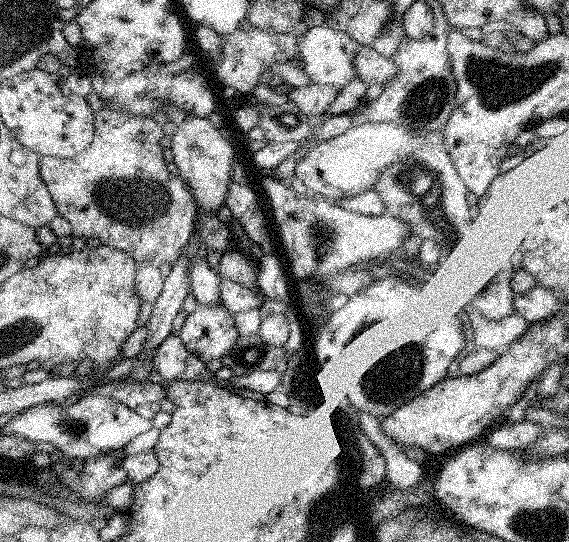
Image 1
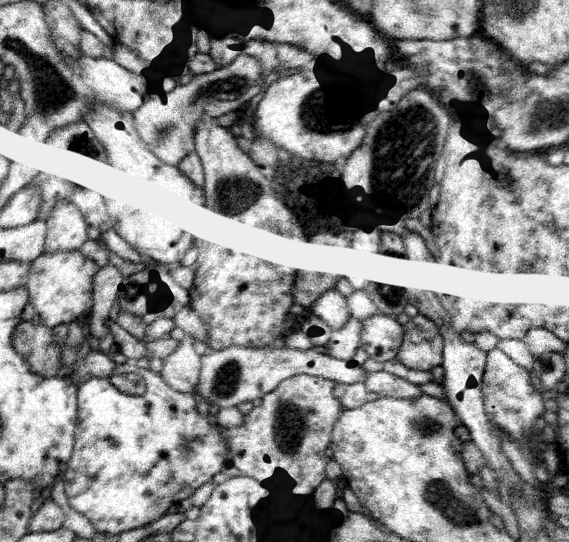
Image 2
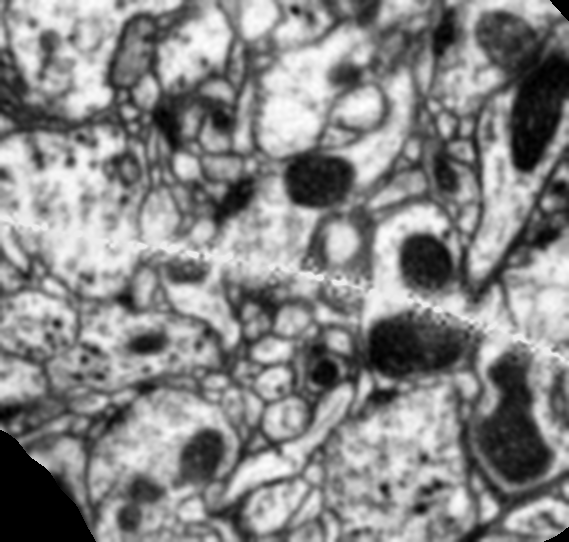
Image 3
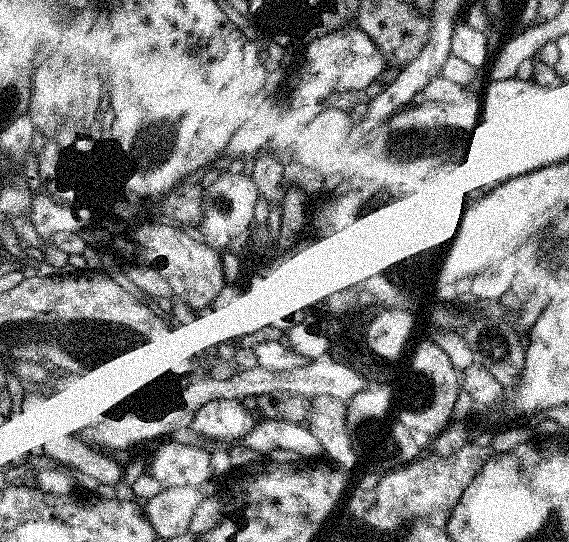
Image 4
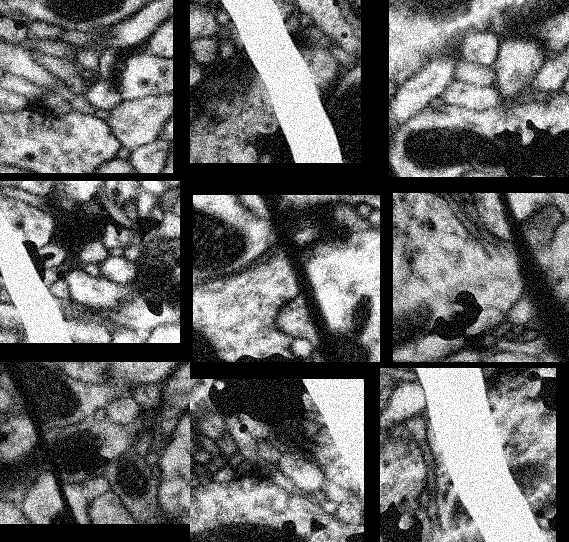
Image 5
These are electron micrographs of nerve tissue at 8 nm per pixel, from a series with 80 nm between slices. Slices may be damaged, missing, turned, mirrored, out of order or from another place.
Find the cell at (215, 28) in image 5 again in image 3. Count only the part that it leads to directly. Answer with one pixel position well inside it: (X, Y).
(285, 419)

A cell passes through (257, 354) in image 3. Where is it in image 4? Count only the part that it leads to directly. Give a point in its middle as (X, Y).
(273, 357)

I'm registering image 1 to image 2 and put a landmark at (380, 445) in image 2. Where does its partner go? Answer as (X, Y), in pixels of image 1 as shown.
(95, 297)

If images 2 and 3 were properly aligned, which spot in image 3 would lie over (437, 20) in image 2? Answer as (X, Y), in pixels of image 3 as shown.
(534, 311)

